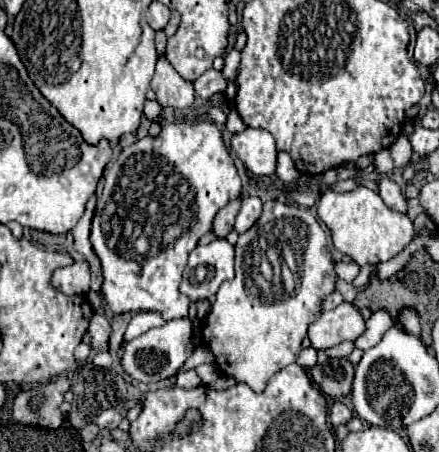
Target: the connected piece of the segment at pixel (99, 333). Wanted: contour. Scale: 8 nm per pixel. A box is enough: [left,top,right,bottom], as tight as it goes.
[87,312,111,350]

